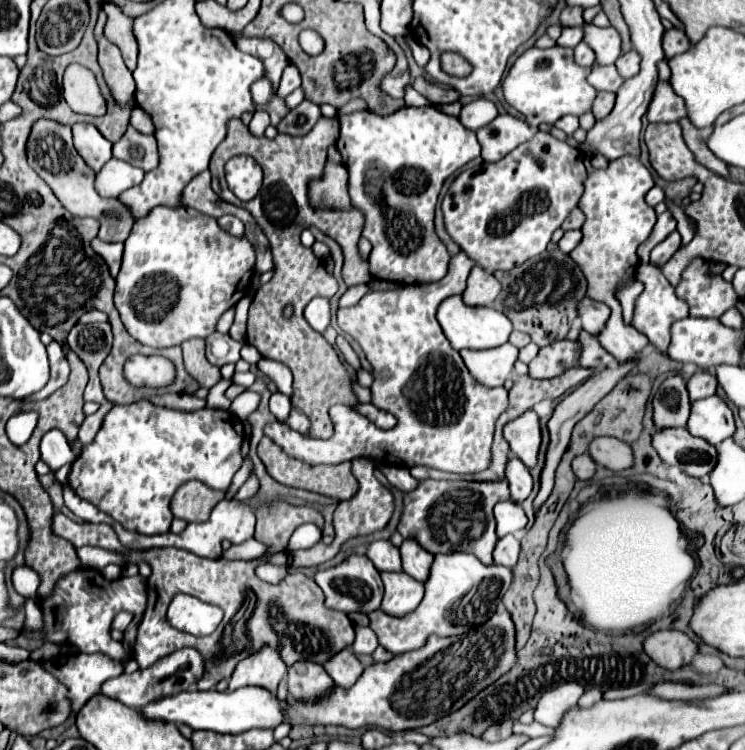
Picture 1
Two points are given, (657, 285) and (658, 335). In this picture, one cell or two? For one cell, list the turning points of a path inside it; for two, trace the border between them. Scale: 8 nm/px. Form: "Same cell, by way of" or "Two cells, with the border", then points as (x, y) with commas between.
Same cell, by way of (660, 310)

